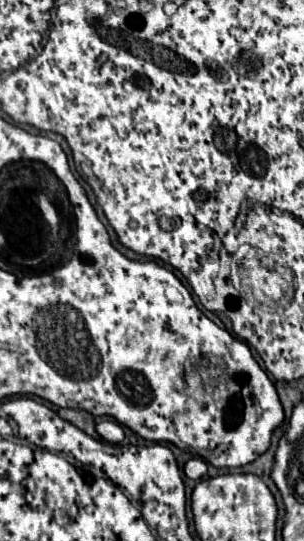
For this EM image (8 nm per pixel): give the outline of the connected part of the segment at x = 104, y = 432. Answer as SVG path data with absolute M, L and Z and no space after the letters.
M105 420L105 422L97 424L97 432L99 432L107 442L113 442L113 444L123 440L123 430L121 430L121 426L119 426L117 422L113 422L113 420Z

